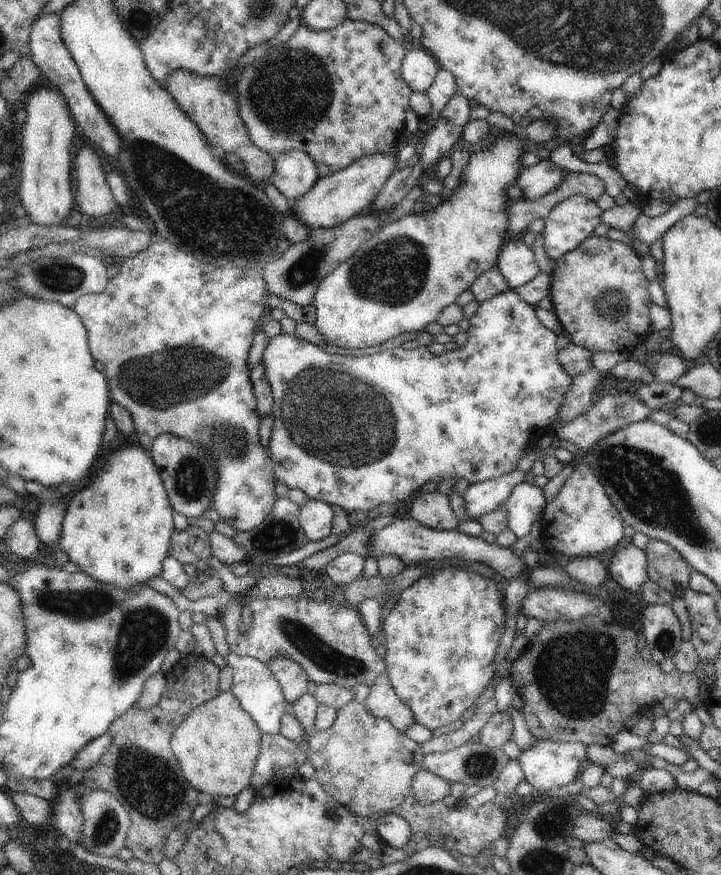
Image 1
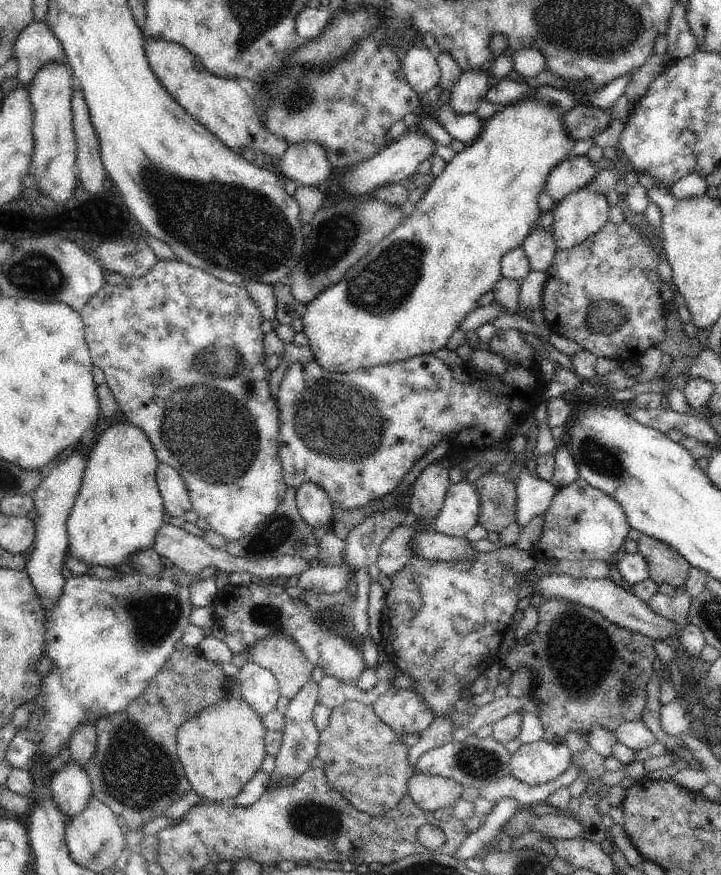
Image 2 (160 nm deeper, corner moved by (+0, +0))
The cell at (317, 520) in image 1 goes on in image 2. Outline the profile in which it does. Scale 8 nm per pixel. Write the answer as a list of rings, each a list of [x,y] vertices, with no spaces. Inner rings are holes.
[[[314,482],[302,484],[297,490],[295,500],[302,520],[312,530],[330,524],[336,507],[318,484]]]

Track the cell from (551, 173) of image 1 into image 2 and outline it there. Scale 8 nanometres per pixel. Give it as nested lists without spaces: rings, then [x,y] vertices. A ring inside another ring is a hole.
[[[570,156],[568,160],[562,162],[562,166],[558,166],[552,172],[546,190],[550,192],[549,195],[555,204],[558,204],[572,192],[585,188],[590,184],[590,180],[598,176],[598,172],[587,156]]]

